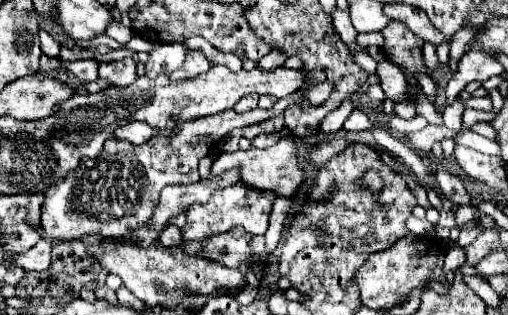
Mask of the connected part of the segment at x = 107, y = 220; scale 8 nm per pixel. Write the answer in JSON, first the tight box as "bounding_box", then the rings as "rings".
{"bounding_box":[42,82,334,240],"rings":[[[320,82],[308,90],[294,92],[278,100],[272,108],[254,108],[246,114],[226,110],[210,118],[194,118],[190,122],[178,122],[172,128],[172,136],[152,136],[142,146],[134,146],[126,140],[108,140],[96,158],[82,158],[82,162],[68,172],[68,176],[54,184],[44,194],[42,204],[42,228],[50,240],[76,240],[86,234],[102,234],[108,238],[120,238],[132,234],[138,226],[150,222],[154,206],[158,206],[160,192],[168,184],[194,184],[200,180],[198,163],[208,156],[213,142],[222,140],[234,128],[260,124],[264,120],[284,114],[292,104],[324,104],[334,92],[332,82]]]}

